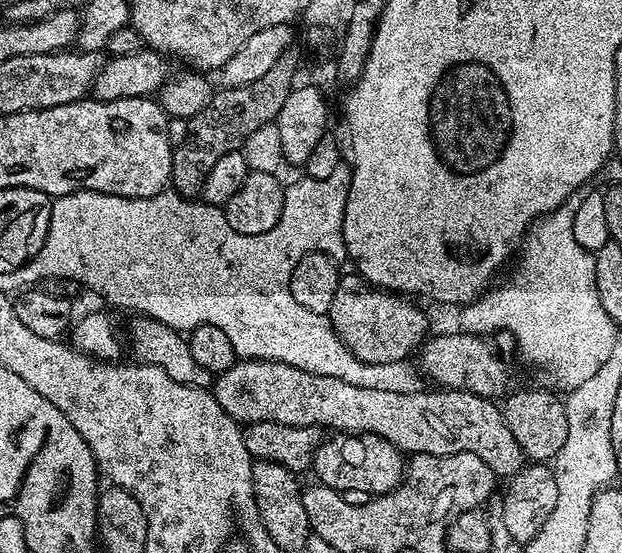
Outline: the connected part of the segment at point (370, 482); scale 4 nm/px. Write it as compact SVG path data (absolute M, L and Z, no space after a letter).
M336 432L335 437L320 440L315 449L313 473L319 476L318 484L328 489L335 489L338 493L352 495L351 493L367 493L363 495L378 495L392 493L403 481L405 472L405 457L393 443L381 439L372 433L341 433Z

